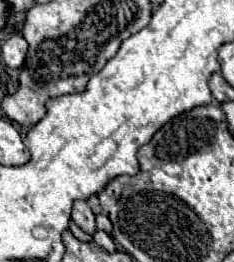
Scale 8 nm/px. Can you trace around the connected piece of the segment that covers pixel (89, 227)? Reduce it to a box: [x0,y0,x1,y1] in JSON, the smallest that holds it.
[71,199,95,235]

